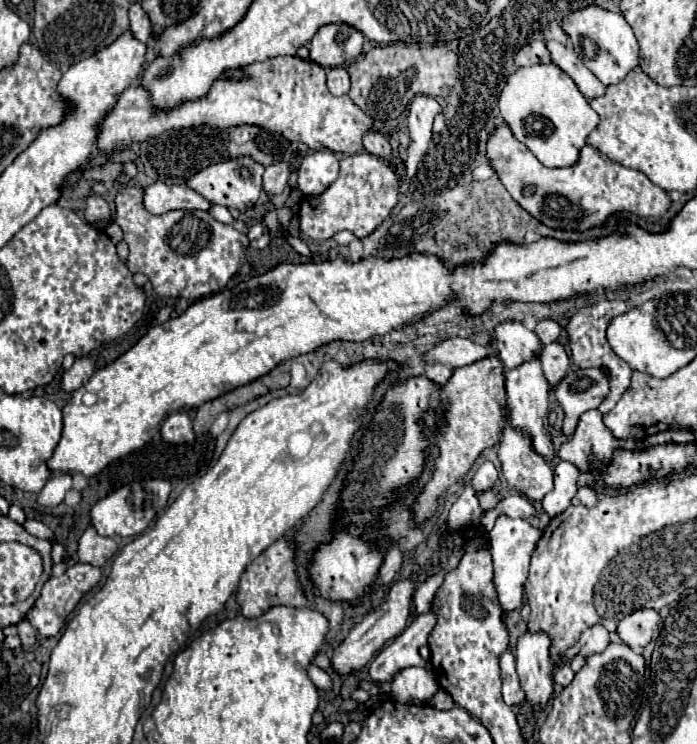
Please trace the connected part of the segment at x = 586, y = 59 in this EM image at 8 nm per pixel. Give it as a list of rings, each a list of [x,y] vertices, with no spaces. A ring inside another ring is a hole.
[[[589,4],[583,6],[567,16],[563,16],[563,30],[571,38],[573,50],[581,58],[581,62],[605,84],[619,84],[627,72],[631,72],[639,64],[639,44],[637,38],[627,24],[627,20],[617,14],[609,12],[601,6]]]

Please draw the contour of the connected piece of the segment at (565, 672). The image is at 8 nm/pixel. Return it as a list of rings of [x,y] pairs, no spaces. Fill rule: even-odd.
[[[567,664],[555,668],[555,682],[561,684],[561,686],[567,686],[567,684],[573,680],[573,676],[575,676],[575,674],[573,674],[573,670],[571,670]]]

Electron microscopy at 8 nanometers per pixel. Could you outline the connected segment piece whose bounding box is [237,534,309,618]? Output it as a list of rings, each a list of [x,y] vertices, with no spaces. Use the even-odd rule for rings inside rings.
[[[291,534],[279,538],[275,544],[271,544],[265,552],[261,552],[243,572],[237,588],[237,604],[241,608],[241,614],[245,618],[259,618],[273,606],[309,606],[309,600],[303,596],[301,586],[297,584],[295,576],[295,562],[293,562],[293,544]]]

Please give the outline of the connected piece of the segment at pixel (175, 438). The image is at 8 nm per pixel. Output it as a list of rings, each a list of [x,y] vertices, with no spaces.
[[[187,412],[169,414],[161,426],[161,436],[169,444],[193,442],[195,434],[193,434],[193,424],[191,424],[191,418],[187,416]]]

